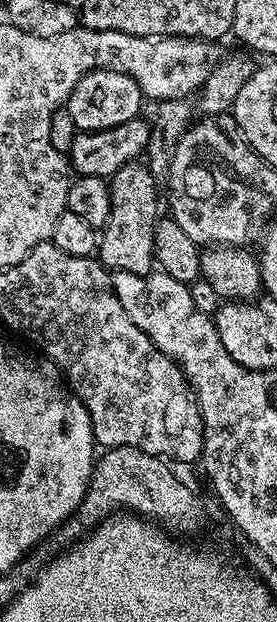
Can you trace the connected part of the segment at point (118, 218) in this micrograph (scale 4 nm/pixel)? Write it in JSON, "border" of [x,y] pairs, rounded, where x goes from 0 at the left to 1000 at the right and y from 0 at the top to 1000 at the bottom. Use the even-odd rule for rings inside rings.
{"border":[[[531,262],[440,267],[397,285],[397,350],[354,379],[354,416],[404,437],[466,437],[531,444],[556,431],[556,363],[581,346],[585,315],[563,310],[570,293]]]}

